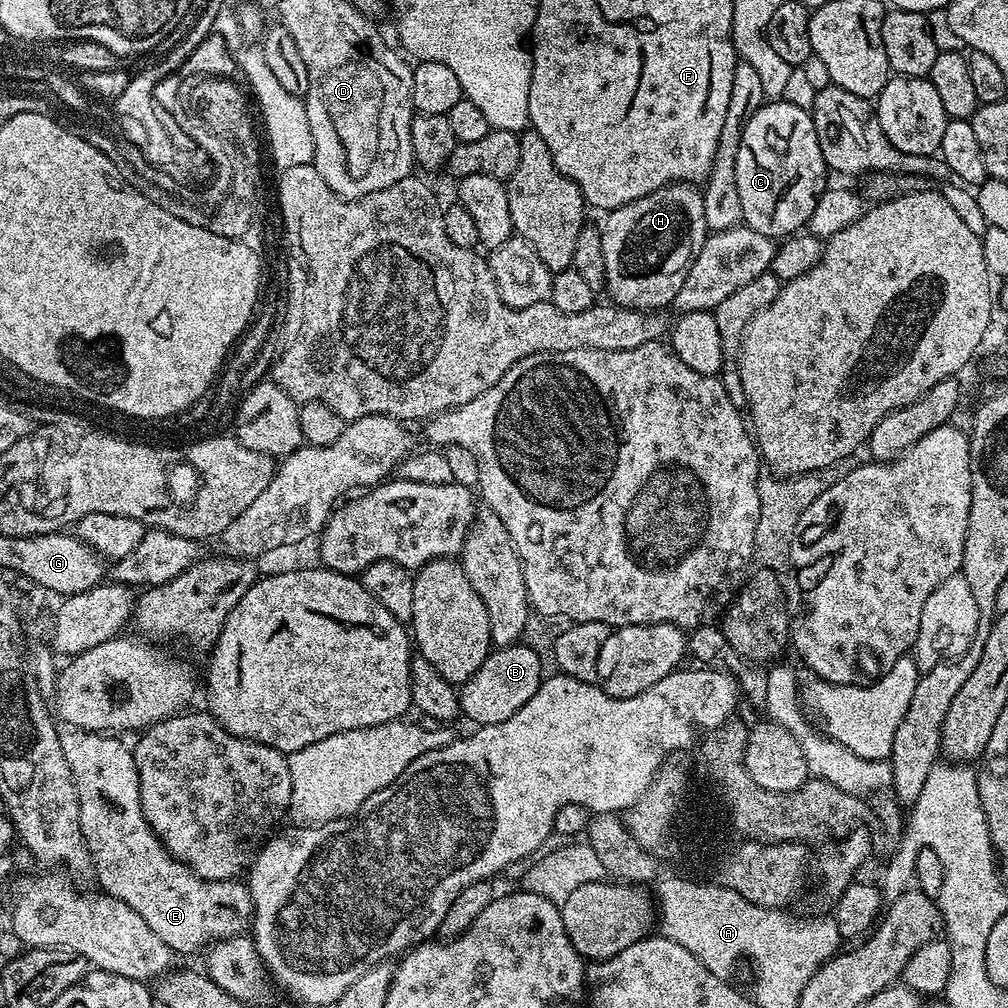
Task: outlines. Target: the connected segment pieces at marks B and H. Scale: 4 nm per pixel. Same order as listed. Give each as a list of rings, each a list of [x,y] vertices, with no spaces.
[[[517,642],[505,648],[493,647],[486,662],[482,662],[482,666],[478,666],[478,670],[467,682],[459,685],[458,695],[463,719],[473,720],[473,725],[476,726],[506,722],[506,718],[510,718],[510,714],[518,714],[518,710],[522,710],[522,706],[526,706],[526,702],[530,702],[530,698],[534,698],[534,694],[540,688],[541,680],[545,679],[546,671],[544,672],[544,664],[540,661],[539,654],[530,645],[524,643]]]
[[[688,182],[678,184],[667,184],[662,190],[654,190],[654,194],[646,194],[646,198],[638,198],[638,202],[630,202],[621,208],[613,208],[607,213],[608,216],[602,223],[600,233],[602,234],[602,258],[606,260],[606,274],[604,275],[604,286],[606,296],[611,303],[619,304],[622,308],[639,308],[641,310],[664,310],[671,305],[673,298],[682,287],[682,282],[686,282],[687,272],[691,268],[692,260],[696,253],[702,250],[703,244],[709,236],[706,226],[706,214],[702,207],[703,191],[699,187]]]

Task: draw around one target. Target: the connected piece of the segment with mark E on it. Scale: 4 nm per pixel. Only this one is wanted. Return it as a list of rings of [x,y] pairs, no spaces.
[[[65,727],[60,732],[60,745],[62,746],[62,754],[66,758],[66,762],[72,771],[72,783],[76,786],[78,794],[78,802],[80,803],[80,825],[82,826],[82,838],[86,842],[86,846],[90,852],[92,859],[92,870],[95,879],[100,879],[99,887],[108,895],[118,898],[122,902],[126,902],[126,906],[130,906],[130,910],[134,910],[134,914],[139,914],[146,921],[146,926],[150,926],[150,930],[154,930],[154,934],[158,934],[158,938],[162,938],[162,942],[166,942],[166,946],[170,946],[173,953],[180,952],[196,952],[200,947],[211,946],[218,940],[225,940],[231,936],[241,935],[249,927],[252,919],[252,899],[248,893],[247,883],[235,880],[207,880],[206,878],[198,878],[198,874],[194,874],[194,870],[190,870],[182,862],[178,862],[166,849],[164,844],[154,834],[154,830],[146,822],[146,818],[142,814],[142,806],[140,805],[140,787],[138,786],[138,770],[136,763],[132,757],[132,748],[124,745],[123,739],[117,738],[112,734],[101,734],[98,732],[84,732],[80,728]]]

